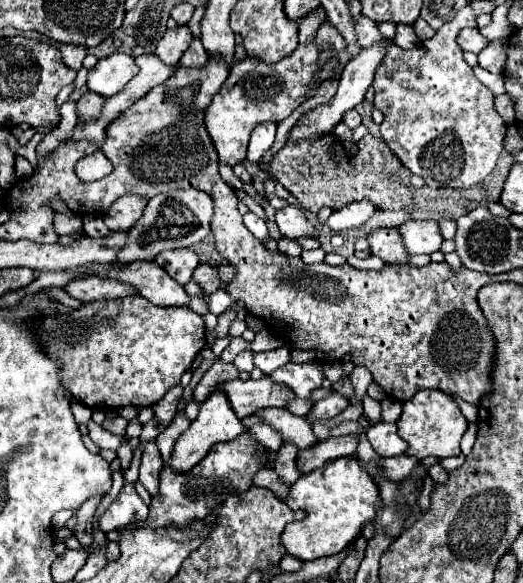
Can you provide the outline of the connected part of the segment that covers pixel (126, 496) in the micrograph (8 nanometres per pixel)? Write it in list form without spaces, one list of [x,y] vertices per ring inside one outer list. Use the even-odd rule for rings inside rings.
[[[125,483],[117,499],[107,507],[107,511],[99,517],[99,529],[109,533],[119,527],[127,527],[131,523],[141,523],[149,515],[149,507],[137,495],[131,483]]]

